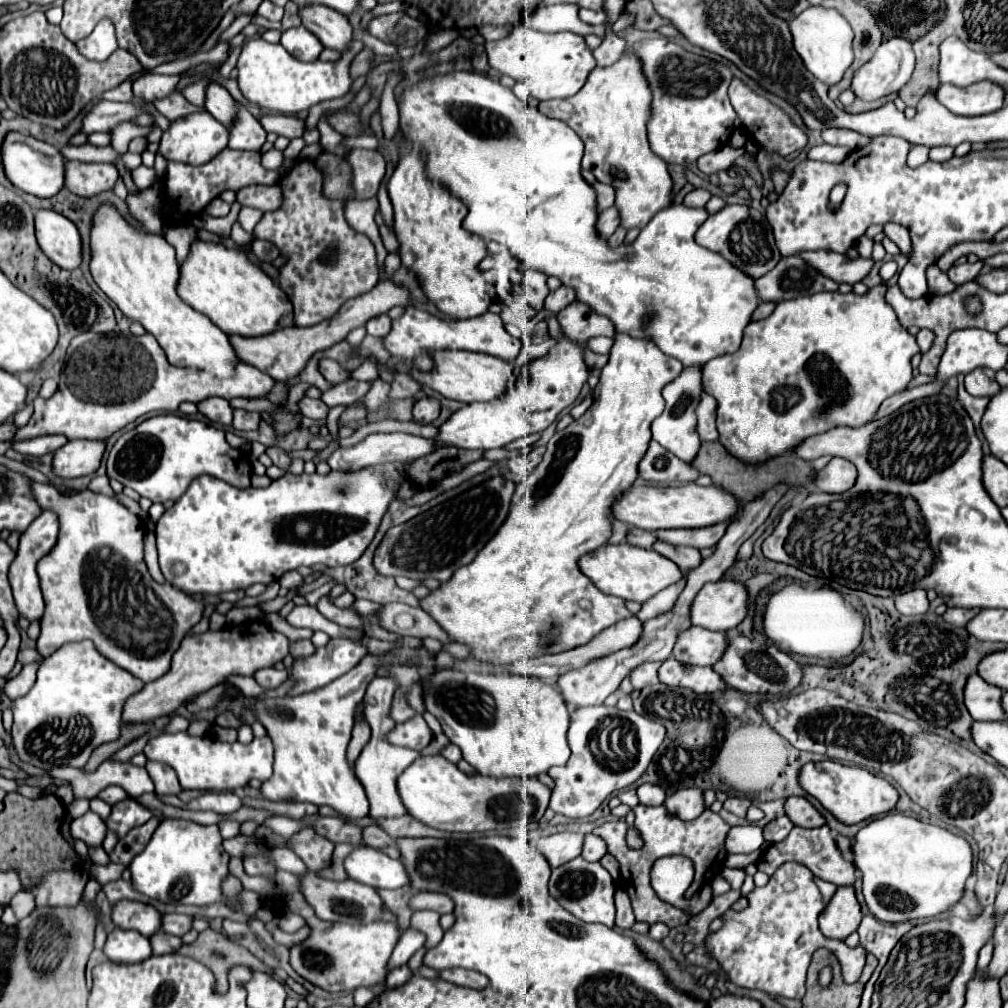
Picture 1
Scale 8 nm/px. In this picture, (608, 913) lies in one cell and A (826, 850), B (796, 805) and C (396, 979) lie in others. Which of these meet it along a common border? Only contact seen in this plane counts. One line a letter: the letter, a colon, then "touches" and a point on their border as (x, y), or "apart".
A: apart
B: apart
C: apart

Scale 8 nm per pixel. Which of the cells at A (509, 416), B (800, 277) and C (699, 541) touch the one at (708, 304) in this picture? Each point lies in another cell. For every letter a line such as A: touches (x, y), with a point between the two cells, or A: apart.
A: touches (598, 312)
B: touches (756, 291)
C: apart

